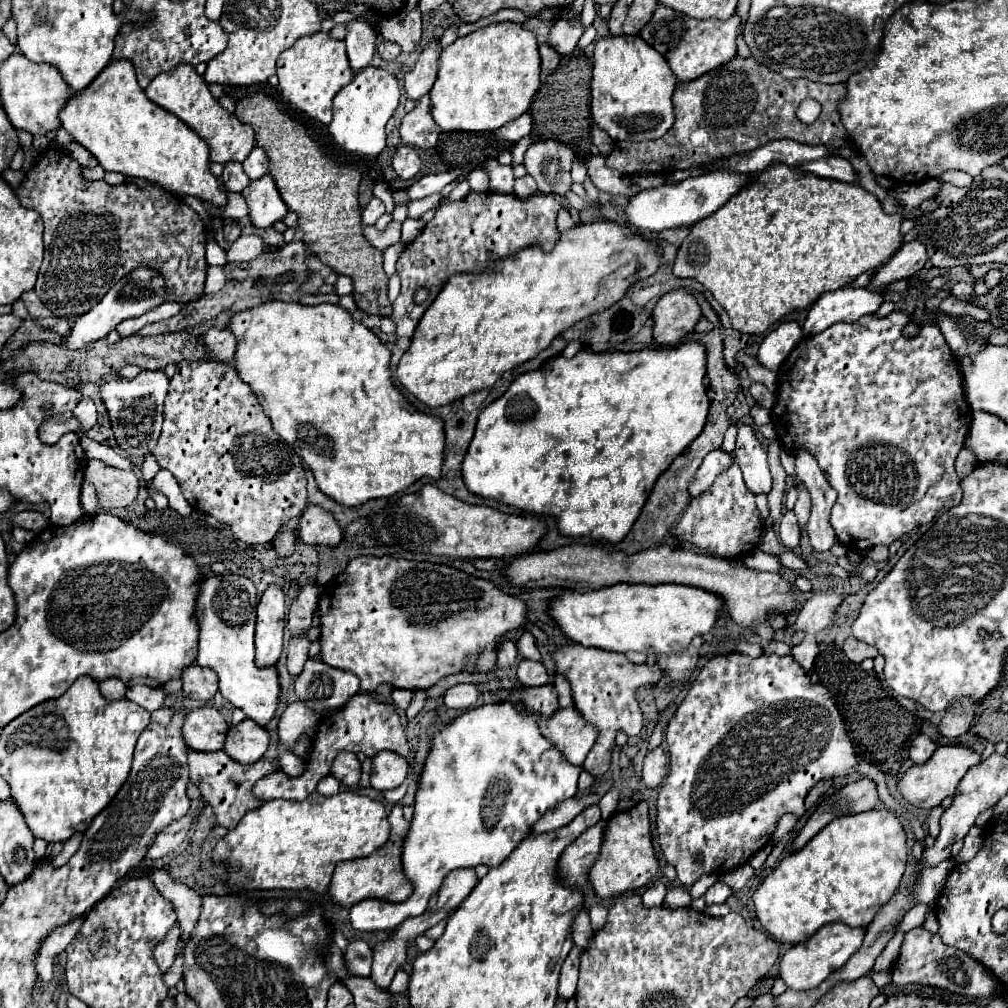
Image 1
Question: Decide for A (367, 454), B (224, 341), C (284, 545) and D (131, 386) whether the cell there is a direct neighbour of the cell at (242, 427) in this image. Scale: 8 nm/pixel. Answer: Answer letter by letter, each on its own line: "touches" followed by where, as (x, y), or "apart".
A: touches (268, 416)
B: touches (218, 361)
C: touches (277, 532)
D: touches (162, 416)

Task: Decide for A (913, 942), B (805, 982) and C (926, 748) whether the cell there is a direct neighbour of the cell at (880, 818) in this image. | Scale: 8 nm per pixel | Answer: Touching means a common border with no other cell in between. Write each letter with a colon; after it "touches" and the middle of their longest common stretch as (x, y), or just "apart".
A: apart
B: touches (825, 924)
C: apart

